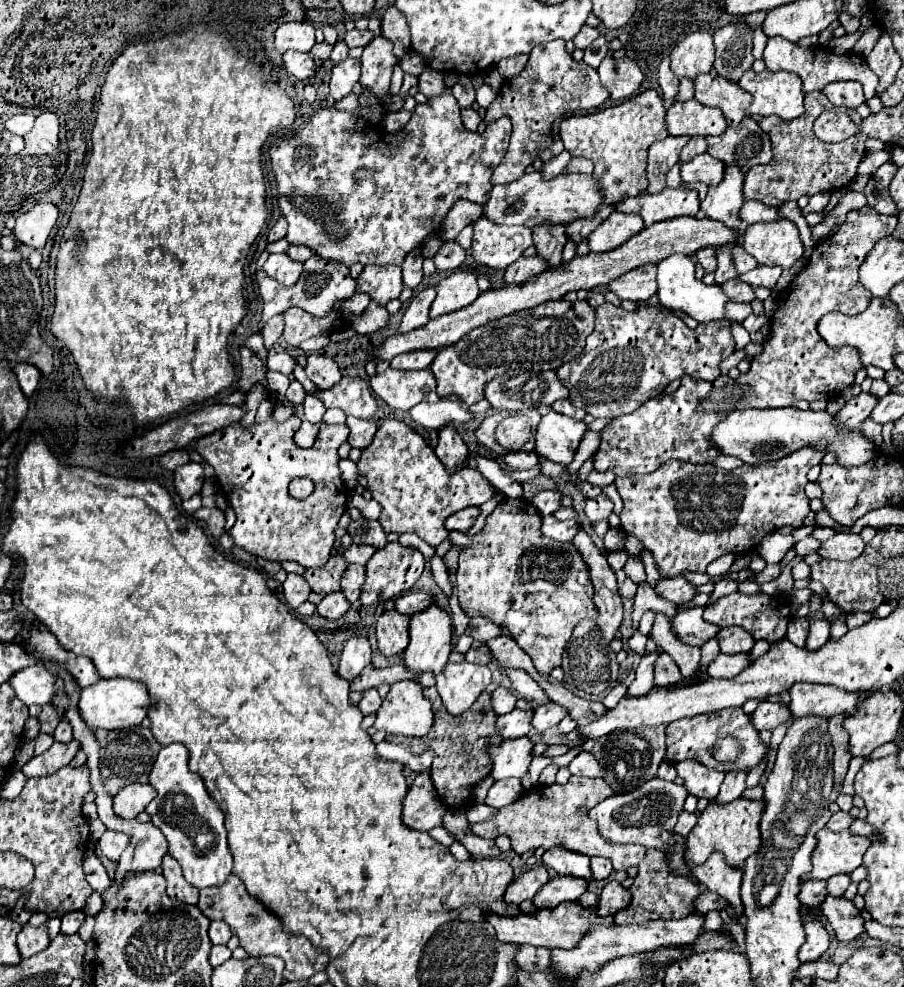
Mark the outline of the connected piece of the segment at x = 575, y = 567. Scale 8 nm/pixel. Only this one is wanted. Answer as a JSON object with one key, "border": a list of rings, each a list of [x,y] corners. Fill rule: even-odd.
{"border":[[[507,497],[503,503],[499,503],[497,509],[487,517],[485,529],[483,529],[481,533],[477,533],[475,537],[465,537],[465,533],[453,531],[453,533],[449,535],[449,539],[451,539],[453,543],[459,543],[459,545],[469,545],[469,543],[471,543],[467,549],[461,551],[461,555],[459,555],[459,567],[457,567],[457,593],[459,593],[459,605],[461,605],[461,609],[467,613],[467,617],[487,617],[487,619],[499,623],[503,629],[507,629],[507,631],[513,635],[513,639],[517,641],[517,645],[533,659],[535,669],[537,669],[539,673],[543,673],[543,675],[549,675],[555,667],[561,665],[561,655],[563,655],[565,645],[567,645],[569,639],[571,639],[573,627],[575,627],[581,619],[587,619],[587,615],[595,615],[595,605],[591,603],[591,599],[593,599],[593,585],[591,585],[589,571],[587,571],[589,567],[585,565],[585,561],[583,561],[583,557],[579,555],[577,547],[575,547],[573,543],[559,543],[559,541],[547,539],[547,537],[541,533],[541,515],[539,515],[539,511],[535,509],[535,505],[533,505],[529,499],[521,499],[521,497],[519,497],[519,499],[509,499],[509,497]]]}

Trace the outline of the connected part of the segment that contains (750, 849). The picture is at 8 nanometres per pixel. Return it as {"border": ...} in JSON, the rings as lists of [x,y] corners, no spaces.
{"border":[[[737,797],[737,799],[733,799],[731,803],[725,803],[725,805],[711,801],[701,811],[701,815],[697,819],[697,825],[687,835],[687,855],[685,855],[685,861],[693,863],[693,865],[699,865],[713,851],[721,851],[729,865],[741,867],[751,853],[759,851],[759,843],[761,843],[759,821],[761,821],[763,809],[765,809],[765,801],[763,799]]]}

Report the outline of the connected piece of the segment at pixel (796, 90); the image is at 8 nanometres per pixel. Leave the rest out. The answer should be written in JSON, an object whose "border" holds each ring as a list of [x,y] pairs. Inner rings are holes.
{"border":[[[751,69],[741,75],[737,85],[753,97],[747,115],[779,115],[781,119],[791,121],[805,111],[801,79],[793,73],[773,73],[769,69],[755,73]]]}

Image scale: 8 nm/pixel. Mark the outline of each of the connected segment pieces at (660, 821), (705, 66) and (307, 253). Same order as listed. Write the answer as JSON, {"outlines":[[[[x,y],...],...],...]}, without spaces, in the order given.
{"outlines":[[[[655,777],[637,787],[635,791],[619,793],[601,801],[591,809],[591,817],[599,823],[601,835],[613,843],[639,843],[645,847],[655,847],[673,853],[673,829],[679,813],[683,811],[683,797],[687,795],[689,791],[685,789],[685,785],[675,785],[671,781]]],[[[707,31],[689,33],[683,41],[679,41],[669,53],[671,71],[677,77],[695,79],[699,73],[709,73],[715,61],[713,37]]],[[[291,245],[289,251],[287,251],[287,255],[289,255],[293,261],[305,263],[305,261],[313,255],[313,251],[311,251],[309,247],[303,247],[303,245]]]]}

